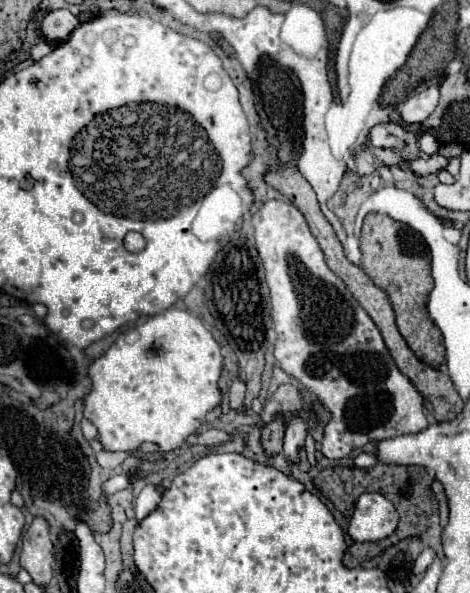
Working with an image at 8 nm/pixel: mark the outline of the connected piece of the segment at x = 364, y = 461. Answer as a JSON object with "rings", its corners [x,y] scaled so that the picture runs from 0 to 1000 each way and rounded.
{"rings":[[[766,762],[753,772],[753,786],[762,786],[762,789],[783,789],[783,786],[796,786],[796,782],[804,782],[800,762]]]}

